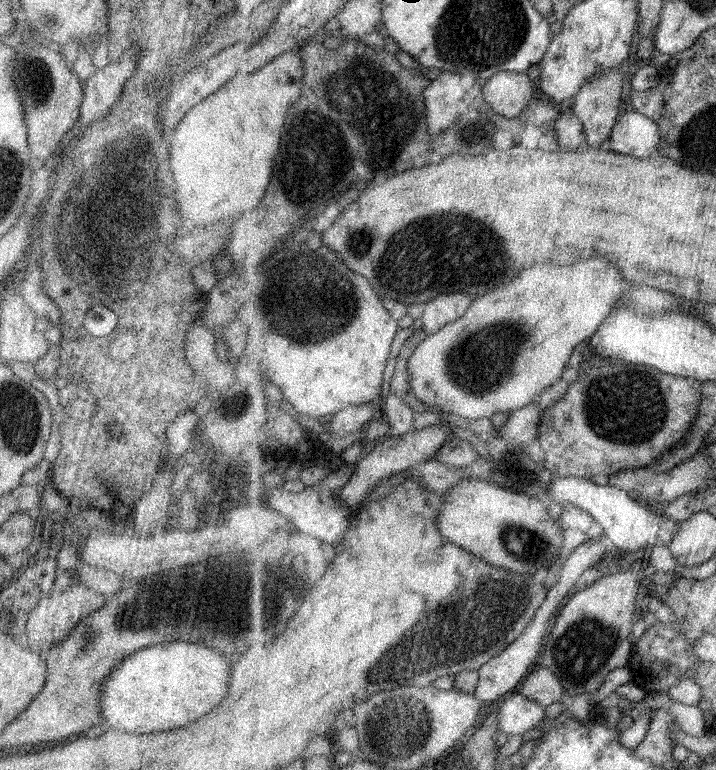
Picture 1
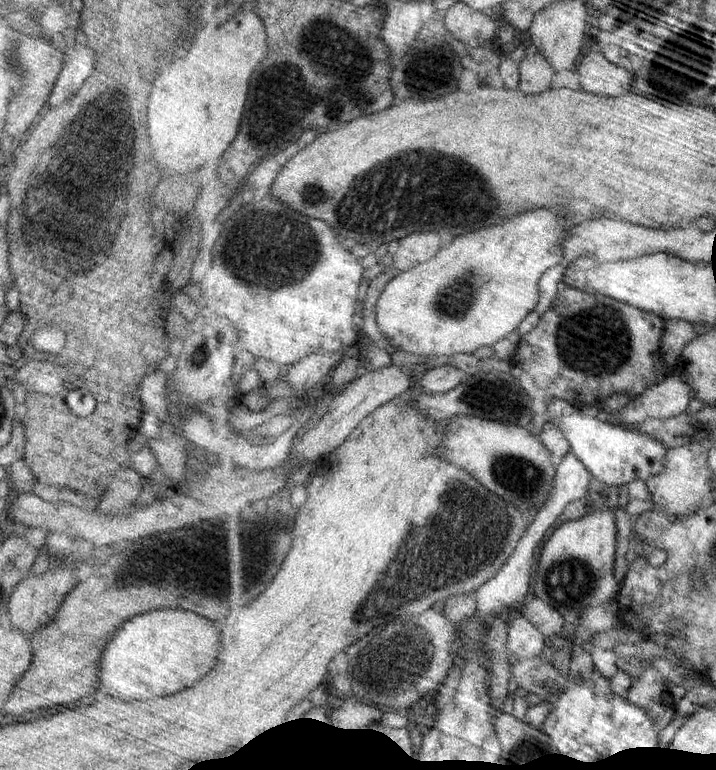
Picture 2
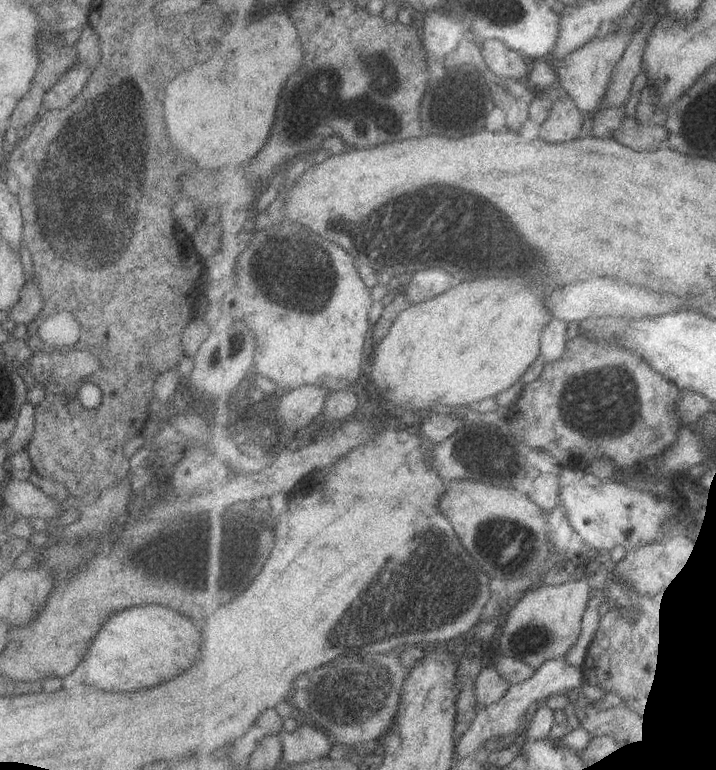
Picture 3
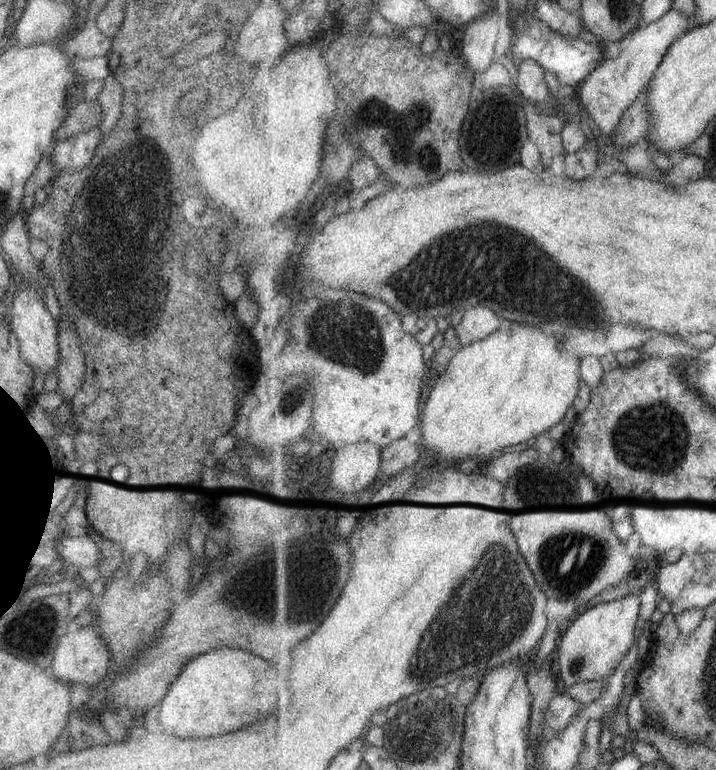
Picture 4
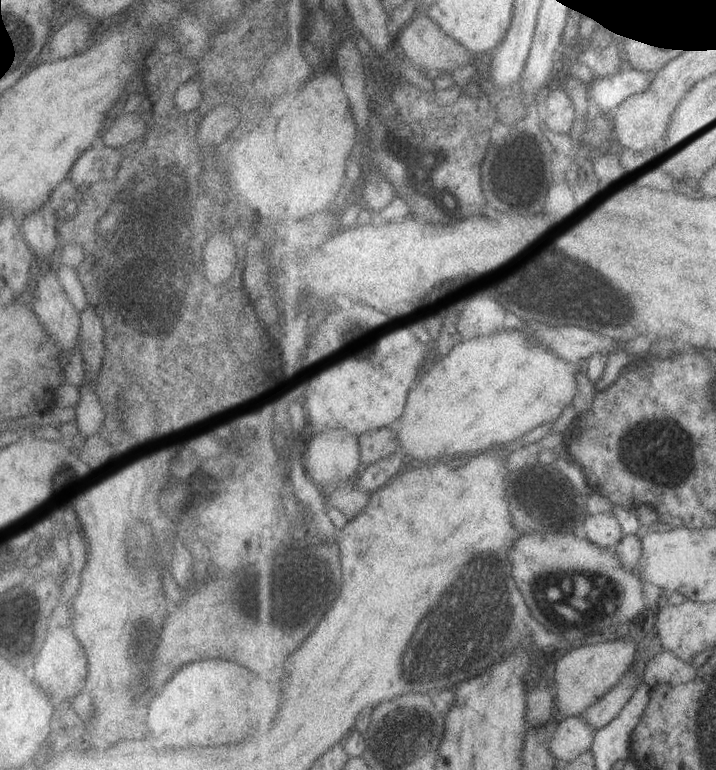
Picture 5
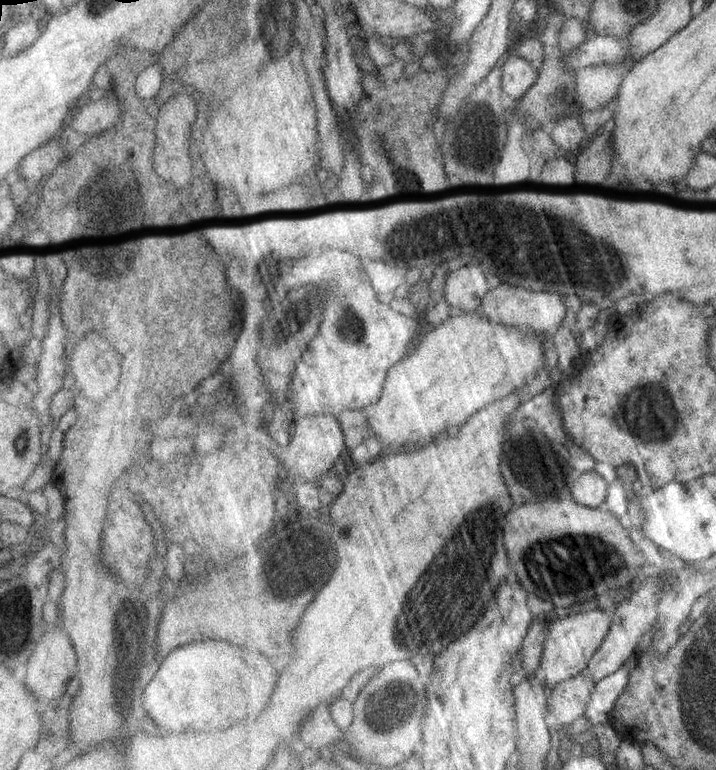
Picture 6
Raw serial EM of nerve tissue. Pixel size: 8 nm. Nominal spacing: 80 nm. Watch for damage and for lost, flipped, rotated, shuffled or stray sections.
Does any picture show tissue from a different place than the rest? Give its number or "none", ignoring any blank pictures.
none

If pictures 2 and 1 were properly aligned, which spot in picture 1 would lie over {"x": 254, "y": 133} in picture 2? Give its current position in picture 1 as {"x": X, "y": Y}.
{"x": 293, "y": 179}

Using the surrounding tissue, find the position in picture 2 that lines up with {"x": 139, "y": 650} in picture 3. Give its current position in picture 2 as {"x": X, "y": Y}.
{"x": 167, "y": 657}

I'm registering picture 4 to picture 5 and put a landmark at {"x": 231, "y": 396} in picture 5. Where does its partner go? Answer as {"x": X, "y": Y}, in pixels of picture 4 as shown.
{"x": 214, "y": 391}

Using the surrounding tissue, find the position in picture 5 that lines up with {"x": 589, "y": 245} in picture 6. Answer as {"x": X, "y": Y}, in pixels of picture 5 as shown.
{"x": 609, "y": 282}

